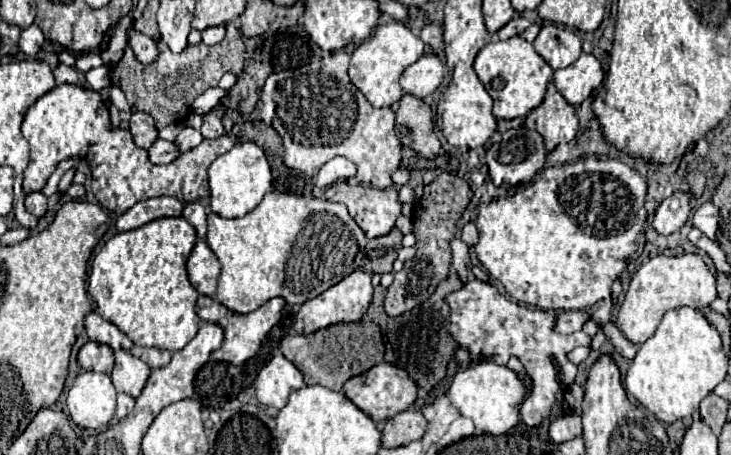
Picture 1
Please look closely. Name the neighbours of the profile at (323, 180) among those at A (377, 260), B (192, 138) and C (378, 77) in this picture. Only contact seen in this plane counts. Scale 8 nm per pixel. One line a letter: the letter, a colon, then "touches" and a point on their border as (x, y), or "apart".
A: apart
B: apart
C: apart

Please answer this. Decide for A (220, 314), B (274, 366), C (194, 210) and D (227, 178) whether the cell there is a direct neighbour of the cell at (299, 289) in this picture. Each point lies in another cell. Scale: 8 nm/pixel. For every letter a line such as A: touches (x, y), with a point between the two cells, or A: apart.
A: touches (252, 310)
B: apart
C: touches (206, 224)
D: touches (240, 216)

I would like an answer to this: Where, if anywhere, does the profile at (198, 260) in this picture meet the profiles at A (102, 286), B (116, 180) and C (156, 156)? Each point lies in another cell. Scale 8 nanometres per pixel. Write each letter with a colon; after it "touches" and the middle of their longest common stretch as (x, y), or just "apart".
A: touches (187, 271)
B: apart
C: apart

